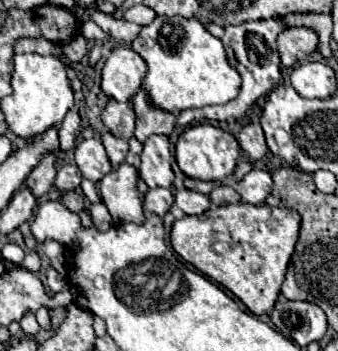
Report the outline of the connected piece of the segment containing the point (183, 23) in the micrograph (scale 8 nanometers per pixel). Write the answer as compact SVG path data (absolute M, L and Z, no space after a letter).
M157 16L149 26L141 28L131 48L149 66L143 86L147 86L147 94L151 94L151 102L159 110L171 110L177 116L187 108L227 104L239 94L239 72L229 66L221 40L211 36L197 18Z

